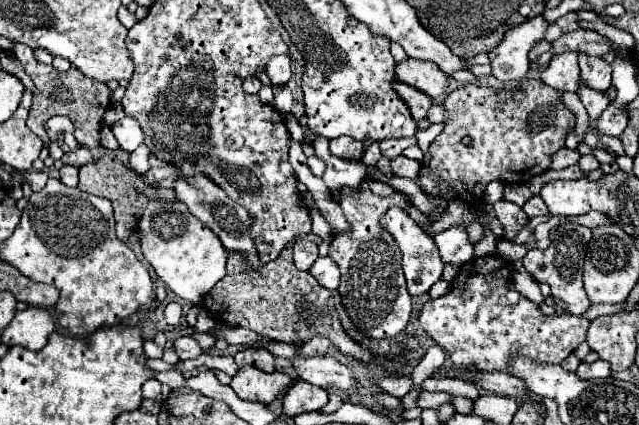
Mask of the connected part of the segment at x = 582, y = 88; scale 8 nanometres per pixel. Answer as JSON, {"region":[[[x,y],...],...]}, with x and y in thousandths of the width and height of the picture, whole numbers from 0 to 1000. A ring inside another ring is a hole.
{"region":[[[915,195],[906,200],[903,224],[906,224],[909,242],[915,247],[915,256],[919,256],[926,289],[934,285],[934,275],[939,275],[944,256],[953,247],[953,228],[950,228],[947,219],[937,219],[937,214],[931,214],[931,209],[922,209]]]}

